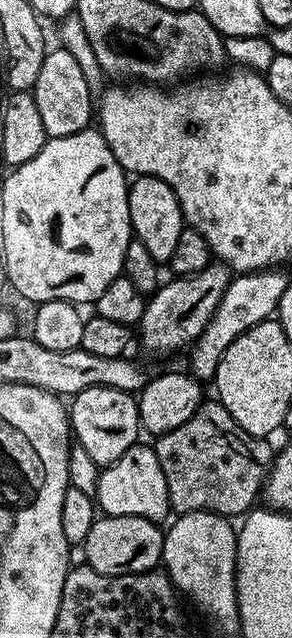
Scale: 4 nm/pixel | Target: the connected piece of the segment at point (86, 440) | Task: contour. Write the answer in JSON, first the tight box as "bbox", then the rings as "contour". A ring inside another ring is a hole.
{"bbox":[70,386,142,466],"contour":[[[110,386],[82,390],[70,400],[70,432],[78,447],[86,450],[96,464],[107,466],[118,462],[118,458],[122,458],[122,454],[126,454],[126,450],[130,450],[130,446],[134,446],[142,436],[137,397]]]}

